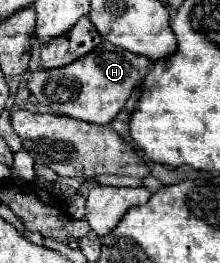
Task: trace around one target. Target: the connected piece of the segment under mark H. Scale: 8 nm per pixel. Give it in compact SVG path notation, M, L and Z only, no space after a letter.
M103 42L101 46L97 46L97 50L93 50L93 54L83 56L71 66L63 66L59 70L31 72L29 92L41 104L49 106L53 114L107 126L125 108L125 102L131 96L133 88L141 82L141 78L147 76L147 66L149 60L145 56Z

